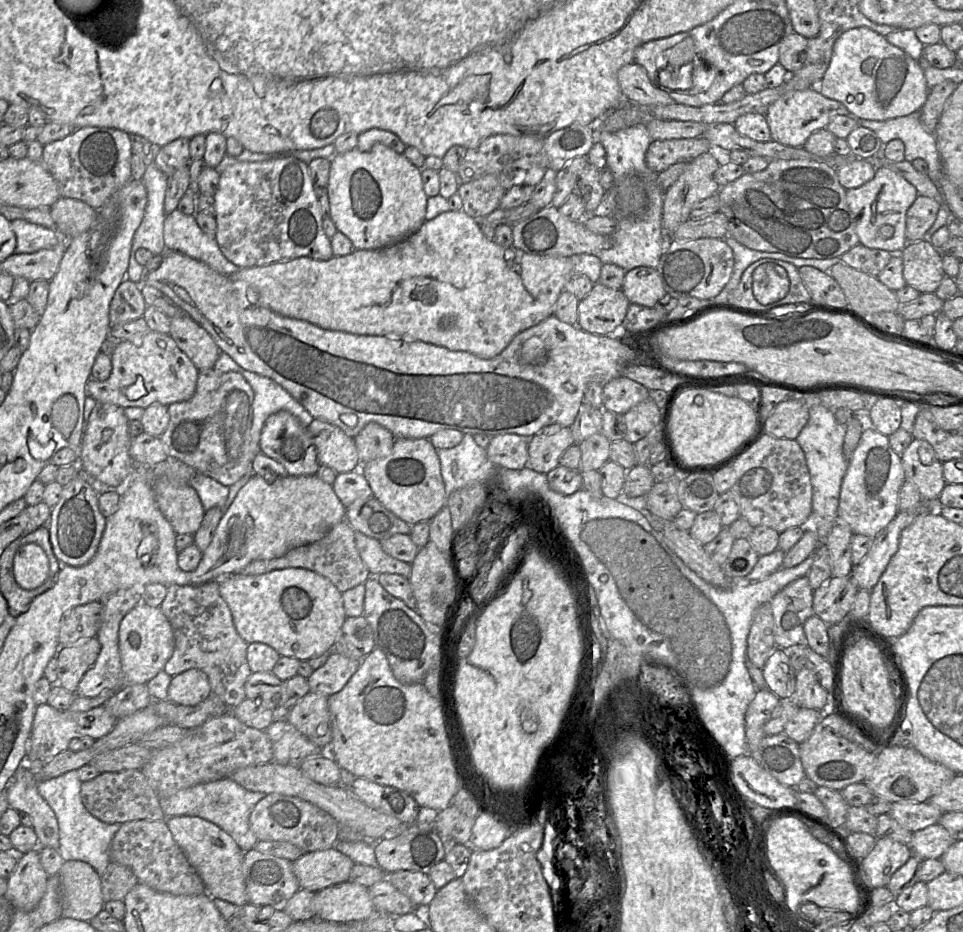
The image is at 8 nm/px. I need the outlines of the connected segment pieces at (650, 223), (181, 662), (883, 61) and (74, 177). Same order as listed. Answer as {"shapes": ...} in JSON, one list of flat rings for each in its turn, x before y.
{"shapes":[[[645,124,619,130,596,133,607,152,607,166,613,174,613,184,605,192,599,214,611,216,616,221,615,230,609,235,610,247,598,252,603,264,616,264,625,271,638,266,657,267,660,257,668,243,663,228,663,201,665,191,657,182,658,173,649,168,645,161,651,138]],[[219,580,201,585,170,585,160,609,169,620,173,631,175,648,163,671,171,677,190,669,199,669,209,679,212,693,219,696,229,707,237,707,246,699,245,684,252,674,247,662,248,644,238,634,231,611,220,594]],[[867,27,849,29,835,41,829,67,817,90,841,102,855,119,875,121,918,112,929,94,919,62]],[[83,127,63,139,44,145,42,163,55,179,61,197,77,199,99,209,116,191,132,180,131,156,131,141,125,131,109,127]]]}

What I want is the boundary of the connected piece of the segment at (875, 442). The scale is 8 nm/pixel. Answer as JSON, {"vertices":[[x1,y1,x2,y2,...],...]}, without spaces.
{"vertices":[[875,429,863,431,858,446,848,462,847,471,842,481,838,520,846,524,854,534,861,534,870,538,876,537,899,512,898,495,905,480,901,457,890,447,888,436,881,434]]}

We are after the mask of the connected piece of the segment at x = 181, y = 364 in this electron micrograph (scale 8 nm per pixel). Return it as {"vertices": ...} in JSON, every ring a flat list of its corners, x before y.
{"vertices":[[149,331,140,340,121,340,112,350,110,358,112,371,109,378,105,381,91,378,86,384,87,394,98,403,114,404,122,408,146,409,154,403,168,406,172,403,187,401,195,394,199,370,169,334]]}

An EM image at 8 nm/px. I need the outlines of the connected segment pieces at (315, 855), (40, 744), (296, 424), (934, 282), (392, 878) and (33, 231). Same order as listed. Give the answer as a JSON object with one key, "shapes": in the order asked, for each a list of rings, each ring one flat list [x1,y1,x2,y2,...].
{"shapes":[[[335,848,304,853,292,862,301,889,318,892,349,880,354,862]],[[47,703,39,705,35,710,26,758,47,762,57,754,68,750,69,742,74,738,91,737,96,741,104,737,115,726,117,720,104,706,98,706,86,712,73,712,55,709]],[[279,411,267,418,261,432,259,447,261,453,279,462,290,476,316,475,320,466,317,450,307,427,288,411]],[[929,238,908,242,901,251,903,277,907,285,922,293,935,293,946,276,942,256]],[[400,870,387,874,387,879,416,907,428,906,438,890,428,874,422,872]],[[23,219,11,220,10,224,16,236,16,254,52,248,63,238,56,230]]]}

